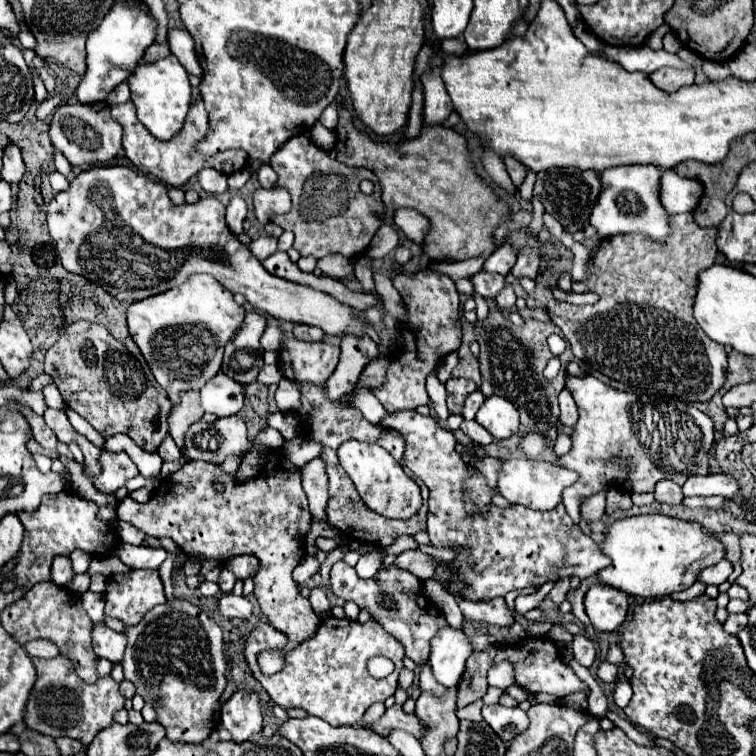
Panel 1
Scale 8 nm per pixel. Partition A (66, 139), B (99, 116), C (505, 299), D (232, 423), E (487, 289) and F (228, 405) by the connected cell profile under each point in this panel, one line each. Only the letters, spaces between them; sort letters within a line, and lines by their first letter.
A B
C
D
E
F

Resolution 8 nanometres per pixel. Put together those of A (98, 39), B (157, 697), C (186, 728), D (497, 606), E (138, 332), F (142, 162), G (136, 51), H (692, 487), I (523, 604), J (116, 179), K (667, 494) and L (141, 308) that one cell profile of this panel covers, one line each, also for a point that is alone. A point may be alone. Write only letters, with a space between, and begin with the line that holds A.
A G
B C
D
E L
F
H
I
J
K

